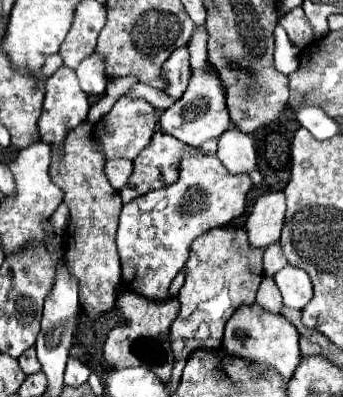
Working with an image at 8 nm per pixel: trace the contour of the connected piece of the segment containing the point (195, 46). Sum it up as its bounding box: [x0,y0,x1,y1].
[159,25,231,147]

